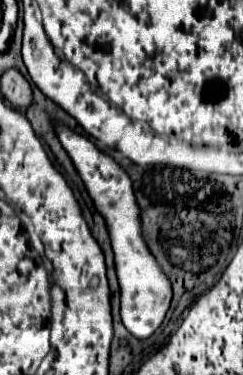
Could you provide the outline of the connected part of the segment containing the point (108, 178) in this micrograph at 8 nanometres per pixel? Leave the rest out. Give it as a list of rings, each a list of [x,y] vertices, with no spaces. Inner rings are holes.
[[[65,123],[55,125],[55,133],[71,157],[95,209],[101,213],[101,217],[107,223],[107,231],[111,237],[111,247],[115,255],[115,271],[119,279],[119,289],[121,289],[121,319],[125,329],[137,337],[137,339],[147,339],[151,337],[157,327],[163,323],[165,313],[169,309],[173,289],[159,267],[157,259],[149,251],[145,239],[143,239],[143,229],[141,229],[141,215],[139,215],[139,205],[133,193],[133,181],[131,177],[121,169],[121,165],[107,153],[103,153],[89,137],[75,133],[69,129]]]

